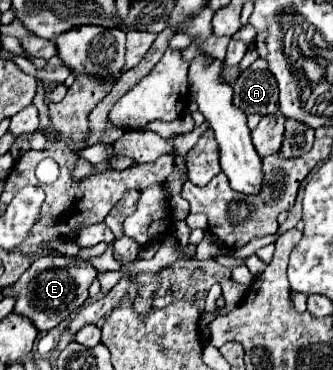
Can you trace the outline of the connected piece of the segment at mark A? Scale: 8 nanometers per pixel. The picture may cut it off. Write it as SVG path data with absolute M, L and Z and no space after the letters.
M265 60L253 62L233 84L233 104L245 114L275 114L279 110L279 90L267 70Z

